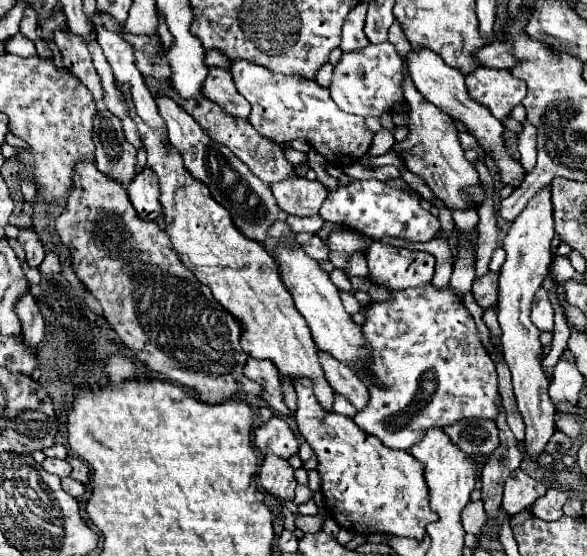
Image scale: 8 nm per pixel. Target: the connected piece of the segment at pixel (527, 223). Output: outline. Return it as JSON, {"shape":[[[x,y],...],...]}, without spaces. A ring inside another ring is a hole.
{"shape":[[[549,187],[541,189],[533,201],[517,215],[517,219],[511,223],[511,229],[503,241],[503,249],[507,253],[507,261],[501,267],[499,275],[499,325],[501,325],[501,343],[503,343],[503,355],[513,375],[513,389],[517,397],[517,407],[523,415],[523,421],[527,425],[525,431],[525,447],[527,455],[531,459],[537,459],[539,453],[543,453],[547,441],[555,433],[555,413],[547,389],[549,379],[545,377],[541,369],[541,353],[543,345],[539,341],[539,329],[531,323],[529,313],[533,305],[533,297],[537,289],[541,287],[543,279],[547,277],[549,265],[551,265],[551,239],[555,235],[555,221],[553,221],[553,205],[551,205],[551,191]]]}

